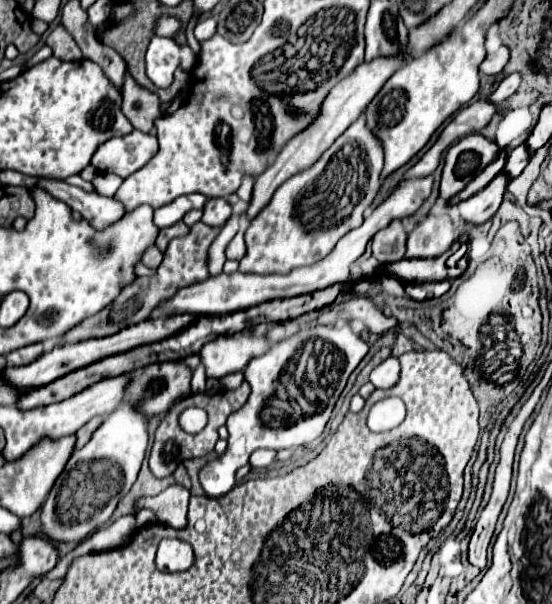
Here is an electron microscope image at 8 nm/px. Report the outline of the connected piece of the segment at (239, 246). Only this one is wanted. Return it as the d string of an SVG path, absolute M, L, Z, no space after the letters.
M240 218L240 229L236 236L232 238L232 242L230 242L230 246L226 248L226 256L228 256L228 260L240 260L244 254L246 254L246 243L244 239L244 233L250 221L246 220L246 218Z

